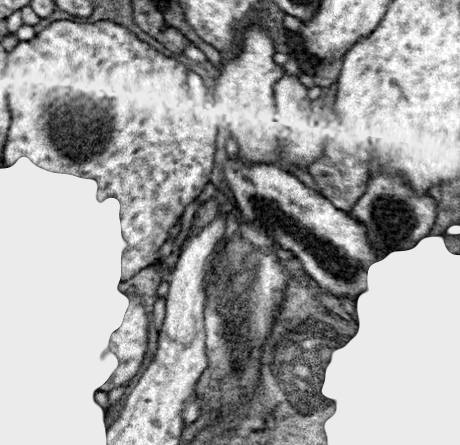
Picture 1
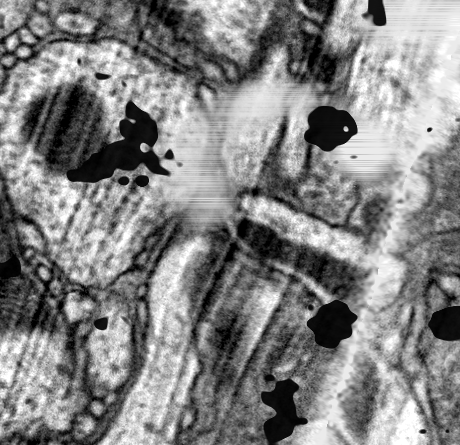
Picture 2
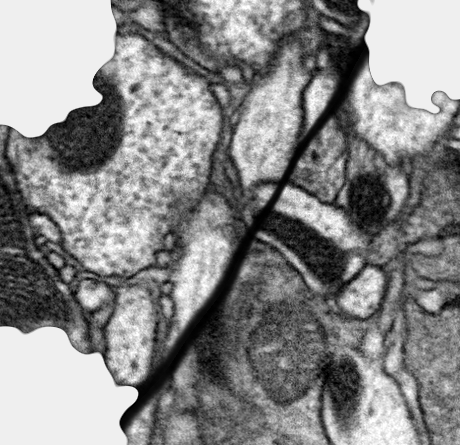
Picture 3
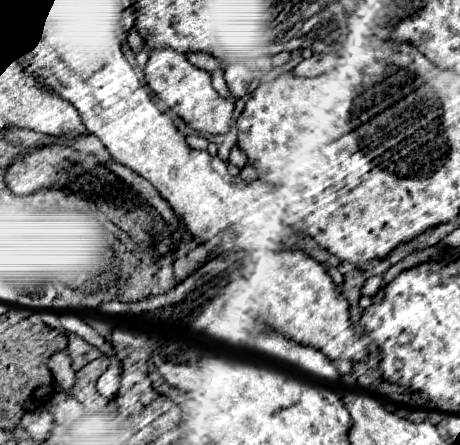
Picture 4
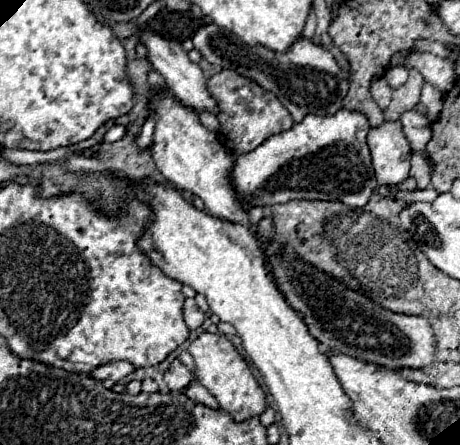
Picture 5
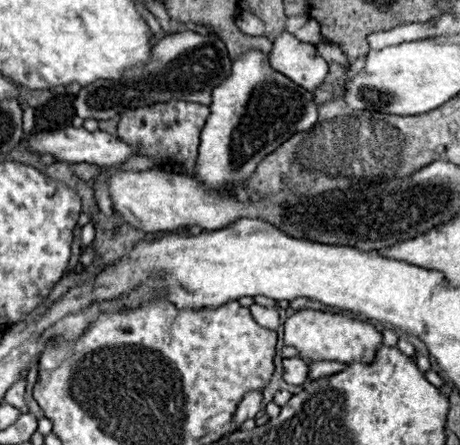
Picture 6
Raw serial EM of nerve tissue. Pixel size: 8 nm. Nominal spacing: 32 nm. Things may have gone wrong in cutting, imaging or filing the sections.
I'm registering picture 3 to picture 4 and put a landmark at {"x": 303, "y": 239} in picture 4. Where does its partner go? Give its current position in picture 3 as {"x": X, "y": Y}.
{"x": 217, "y": 157}

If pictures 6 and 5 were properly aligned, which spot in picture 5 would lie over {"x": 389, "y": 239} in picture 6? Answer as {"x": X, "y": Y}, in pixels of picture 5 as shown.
{"x": 336, "y": 343}

